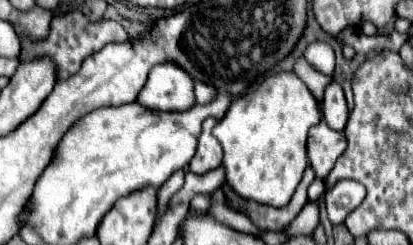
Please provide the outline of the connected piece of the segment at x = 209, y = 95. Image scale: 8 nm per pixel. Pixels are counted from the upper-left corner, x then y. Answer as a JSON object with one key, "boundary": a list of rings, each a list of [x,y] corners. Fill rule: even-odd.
{"boundary":[[[200,81],[194,83],[194,94],[196,98],[196,103],[207,104],[214,99],[213,86]]]}

